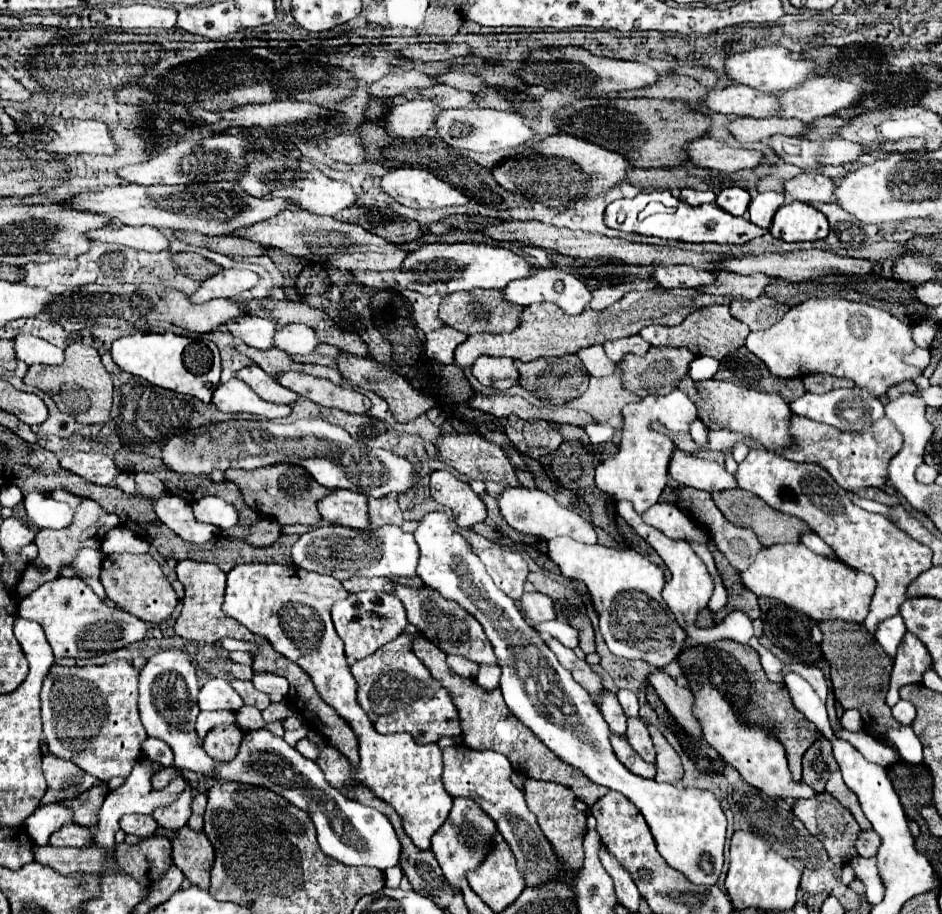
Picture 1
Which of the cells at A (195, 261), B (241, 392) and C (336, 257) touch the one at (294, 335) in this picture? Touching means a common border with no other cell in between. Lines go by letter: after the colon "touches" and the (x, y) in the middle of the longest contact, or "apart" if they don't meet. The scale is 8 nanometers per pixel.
A: apart
B: apart
C: apart

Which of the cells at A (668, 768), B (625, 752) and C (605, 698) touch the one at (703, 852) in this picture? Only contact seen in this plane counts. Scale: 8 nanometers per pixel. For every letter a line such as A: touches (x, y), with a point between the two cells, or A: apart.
A: touches (666, 782)
B: touches (623, 763)
C: touches (603, 716)

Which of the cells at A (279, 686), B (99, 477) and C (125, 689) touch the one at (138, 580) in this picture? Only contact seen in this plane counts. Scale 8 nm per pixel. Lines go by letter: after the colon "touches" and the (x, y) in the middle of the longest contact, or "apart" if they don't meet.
A: apart
B: apart
C: apart

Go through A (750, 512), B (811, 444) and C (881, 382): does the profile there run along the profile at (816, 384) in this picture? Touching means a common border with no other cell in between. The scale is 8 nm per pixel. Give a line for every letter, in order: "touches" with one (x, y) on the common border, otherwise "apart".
A: apart
B: apart
C: touches (831, 375)

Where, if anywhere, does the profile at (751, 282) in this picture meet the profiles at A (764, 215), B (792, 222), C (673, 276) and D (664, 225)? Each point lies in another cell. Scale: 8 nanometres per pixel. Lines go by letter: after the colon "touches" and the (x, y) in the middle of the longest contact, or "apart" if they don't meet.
A: apart
B: apart
C: touches (710, 283)
D: apart

